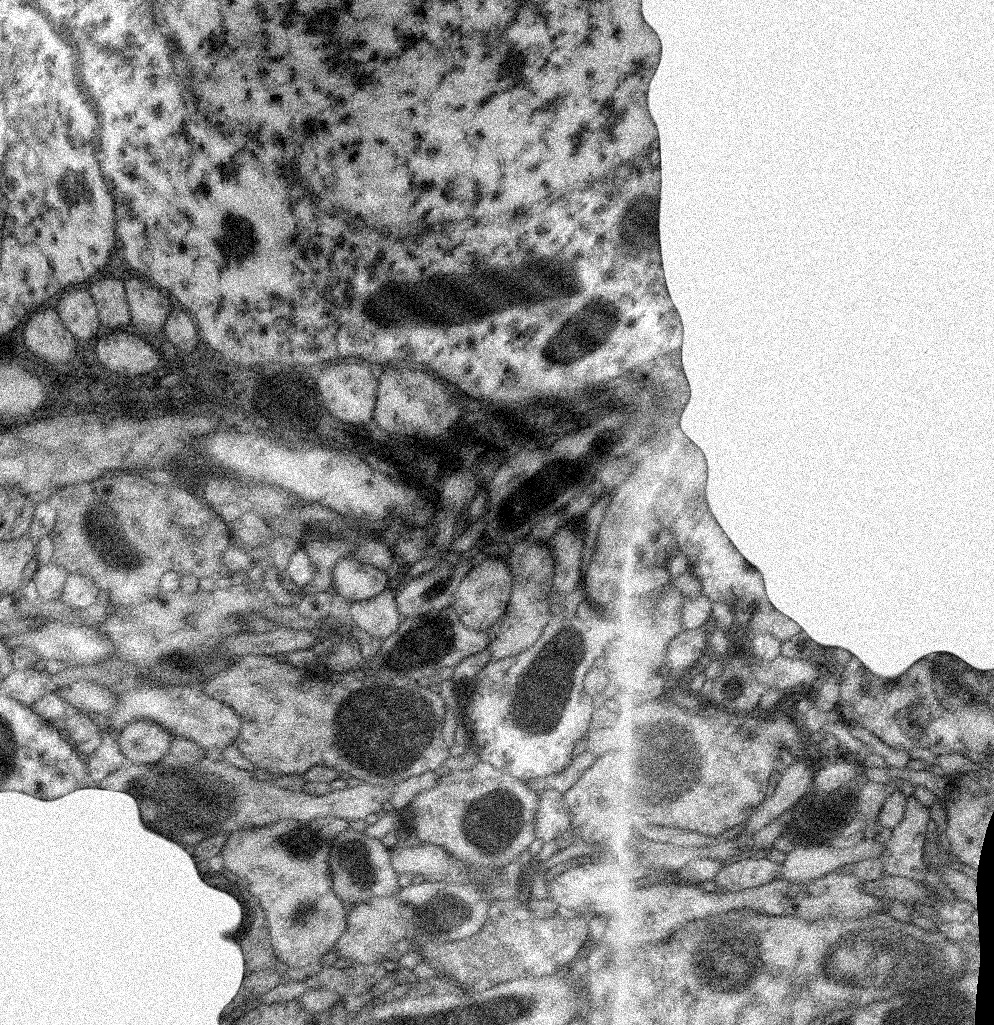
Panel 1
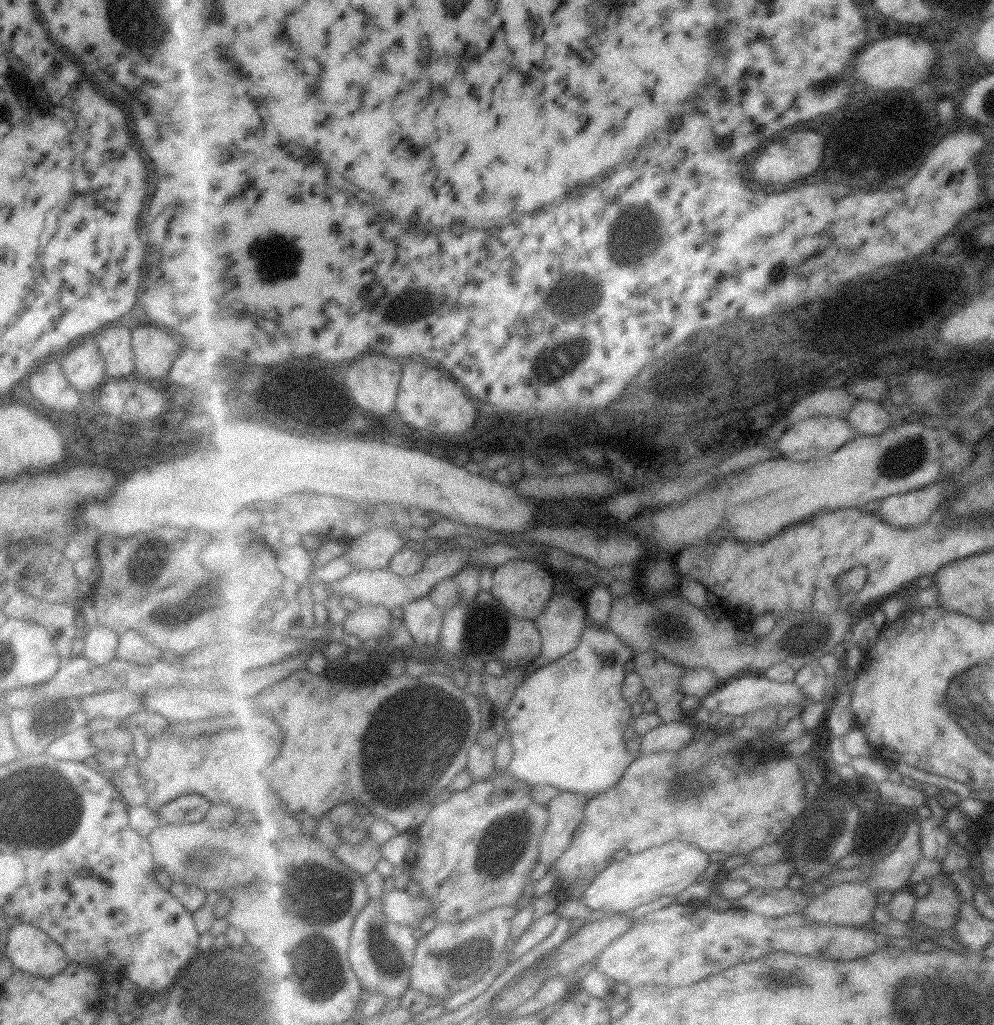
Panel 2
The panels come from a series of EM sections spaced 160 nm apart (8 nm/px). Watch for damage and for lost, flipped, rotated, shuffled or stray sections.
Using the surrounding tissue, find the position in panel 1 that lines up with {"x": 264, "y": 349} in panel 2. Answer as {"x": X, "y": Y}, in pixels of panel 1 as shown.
{"x": 249, "y": 345}

